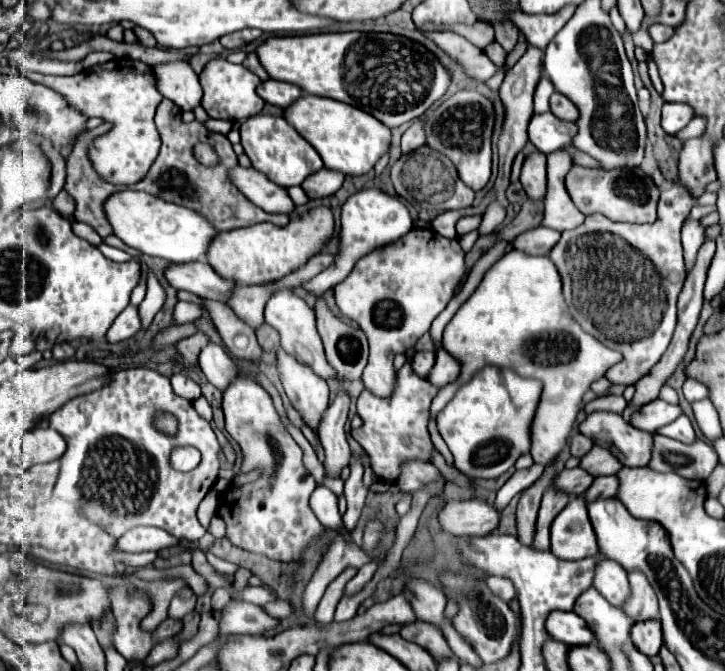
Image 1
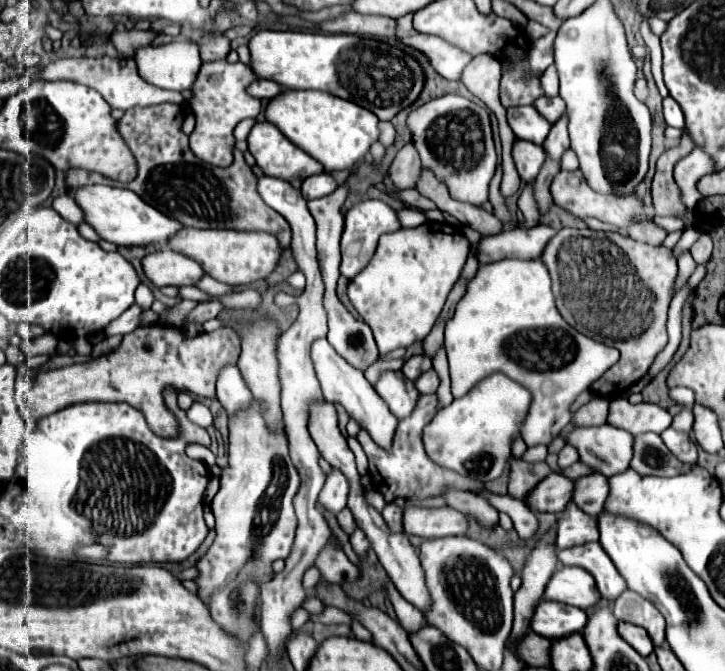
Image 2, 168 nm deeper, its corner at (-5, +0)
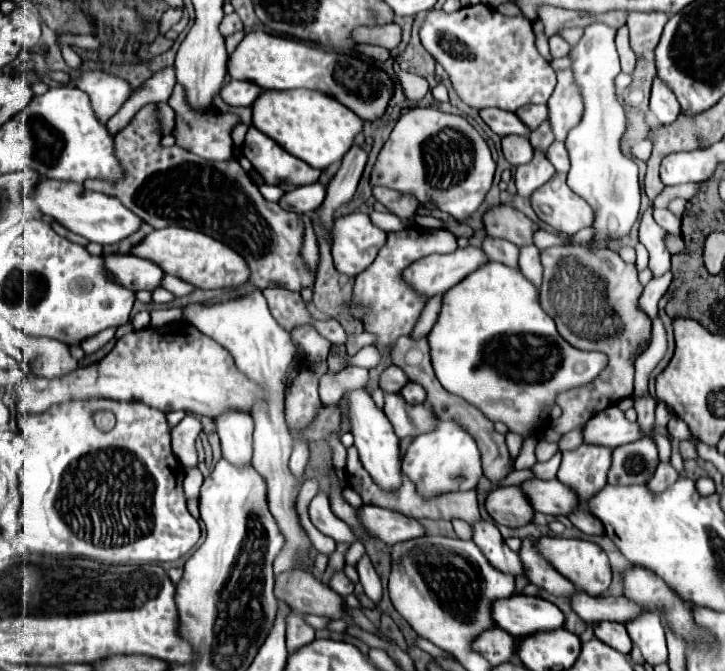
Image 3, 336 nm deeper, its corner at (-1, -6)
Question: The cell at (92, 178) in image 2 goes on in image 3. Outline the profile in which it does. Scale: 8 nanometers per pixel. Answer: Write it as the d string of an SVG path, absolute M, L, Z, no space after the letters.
M147 103L141 107L135 117L129 121L125 129L121 129L115 135L117 143L117 157L129 165L129 177L121 181L121 185L105 183L105 181L85 181L85 187L91 191L101 191L105 195L117 195L127 209L137 213L145 223L153 225L155 229L165 227L185 227L199 233L205 233L231 249L235 249L239 255L245 257L251 269L251 283L259 289L265 287L285 287L291 291L301 291L303 287L313 287L313 277L305 273L305 265L301 265L299 247L301 247L301 221L297 221L295 213L289 213L281 209L279 205L273 205L265 201L257 189L257 185L251 181L251 177L243 171L237 159L229 159L219 163L219 169L215 169L213 163L181 149L179 145L163 147L161 145L161 121L159 121L159 109L157 103Z

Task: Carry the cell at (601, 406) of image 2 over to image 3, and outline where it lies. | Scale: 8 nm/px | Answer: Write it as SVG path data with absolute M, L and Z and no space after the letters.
M583 425L565 433L561 439L559 439L559 451L565 451L565 449L575 449L577 445L583 443Z

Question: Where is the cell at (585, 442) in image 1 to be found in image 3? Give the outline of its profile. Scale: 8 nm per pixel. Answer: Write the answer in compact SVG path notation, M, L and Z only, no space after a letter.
M557 451L549 461L535 463L531 469L533 469L537 479L555 479L557 471L559 471L559 465L561 465L561 453Z

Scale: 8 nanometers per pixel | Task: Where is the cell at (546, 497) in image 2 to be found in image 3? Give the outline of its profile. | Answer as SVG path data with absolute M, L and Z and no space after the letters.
M519 485L499 487L487 497L487 511L499 525L523 527L533 521L535 509Z

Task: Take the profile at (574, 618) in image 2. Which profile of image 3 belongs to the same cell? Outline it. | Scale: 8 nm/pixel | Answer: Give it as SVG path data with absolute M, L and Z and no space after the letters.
M513 595L507 601L497 601L493 605L493 619L501 629L513 633L513 637L529 637L539 631L563 629L563 611L547 599Z

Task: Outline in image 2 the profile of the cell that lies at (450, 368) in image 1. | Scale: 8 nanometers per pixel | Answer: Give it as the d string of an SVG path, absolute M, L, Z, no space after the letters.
M431 369L431 371L425 371L425 375L421 375L417 381L415 381L415 387L421 395L427 395L427 393L435 393L437 387L439 387L439 377L437 373Z

